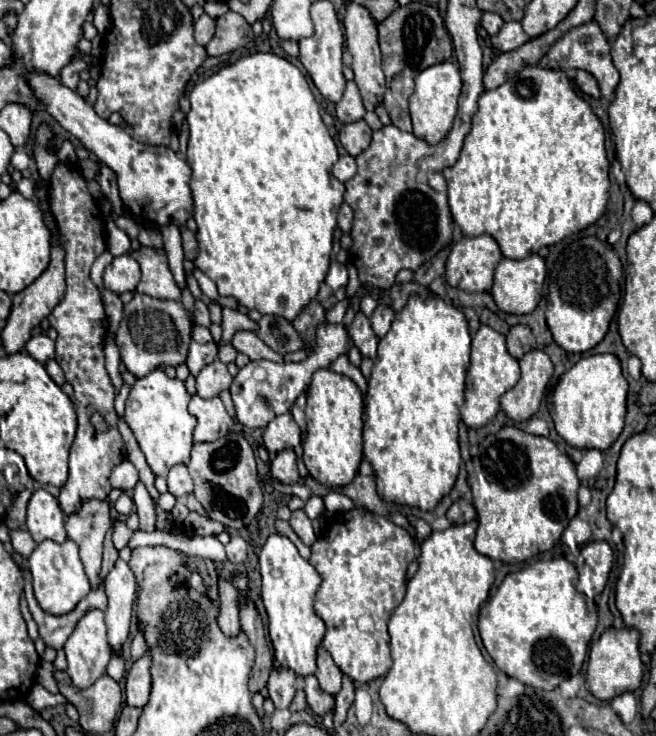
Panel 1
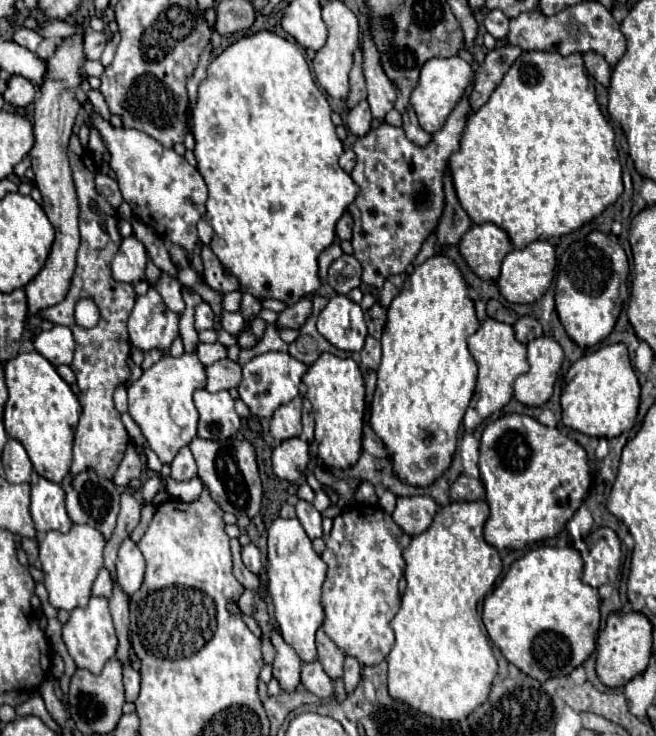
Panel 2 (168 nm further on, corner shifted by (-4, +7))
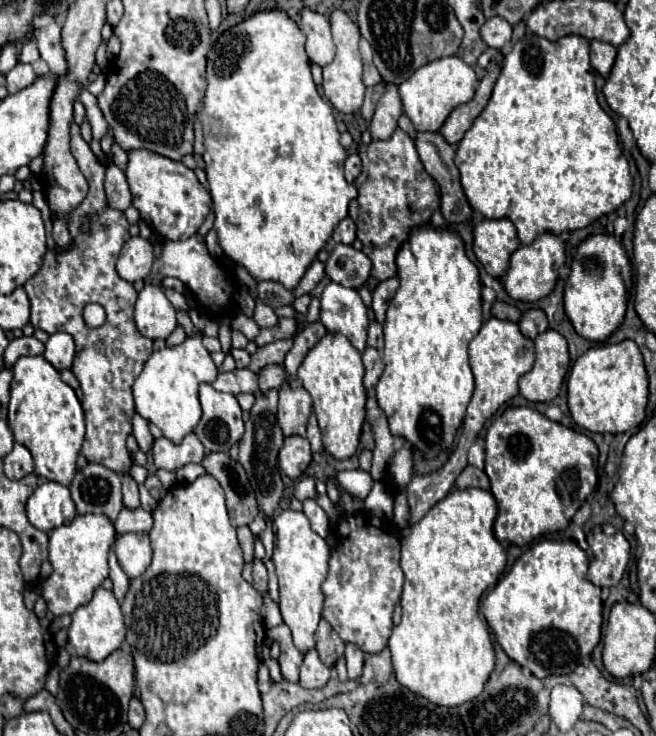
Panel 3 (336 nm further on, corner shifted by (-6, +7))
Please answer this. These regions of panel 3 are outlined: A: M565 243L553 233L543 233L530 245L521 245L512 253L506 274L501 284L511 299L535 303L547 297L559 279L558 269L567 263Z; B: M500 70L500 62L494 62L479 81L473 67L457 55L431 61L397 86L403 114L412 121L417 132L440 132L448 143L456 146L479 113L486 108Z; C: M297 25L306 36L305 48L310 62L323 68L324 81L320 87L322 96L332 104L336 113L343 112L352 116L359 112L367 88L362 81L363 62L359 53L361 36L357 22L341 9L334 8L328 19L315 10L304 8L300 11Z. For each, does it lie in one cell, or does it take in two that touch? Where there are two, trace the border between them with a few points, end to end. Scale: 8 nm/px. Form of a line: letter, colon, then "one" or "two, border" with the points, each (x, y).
A: one
B: two, border (479, 81), (473, 95), (465, 102), (459, 104), (448, 115), (441, 125), (440, 131)
C: two, border (329, 19), (328, 22), (335, 50), (331, 61), (322, 67)

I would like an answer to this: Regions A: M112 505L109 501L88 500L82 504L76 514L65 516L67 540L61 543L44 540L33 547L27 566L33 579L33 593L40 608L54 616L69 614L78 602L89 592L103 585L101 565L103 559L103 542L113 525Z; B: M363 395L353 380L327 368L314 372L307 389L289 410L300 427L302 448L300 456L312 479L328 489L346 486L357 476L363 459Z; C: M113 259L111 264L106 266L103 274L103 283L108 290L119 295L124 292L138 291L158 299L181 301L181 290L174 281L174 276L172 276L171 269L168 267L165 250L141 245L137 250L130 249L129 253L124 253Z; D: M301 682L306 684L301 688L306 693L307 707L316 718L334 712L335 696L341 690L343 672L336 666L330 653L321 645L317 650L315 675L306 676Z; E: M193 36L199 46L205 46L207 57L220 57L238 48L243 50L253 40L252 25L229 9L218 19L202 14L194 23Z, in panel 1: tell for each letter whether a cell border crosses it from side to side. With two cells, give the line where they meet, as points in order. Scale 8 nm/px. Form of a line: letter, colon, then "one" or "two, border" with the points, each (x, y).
A: two, border (67, 539), (70, 539), (78, 549), (79, 559), (91, 590)
B: two, border (305, 391), (304, 419), (306, 427), (303, 433)
C: two, border (128, 254), (137, 261), (140, 270), (140, 278), (136, 285), (136, 290)
D: two, border (315, 674), (318, 684), (334, 697)
E: two, border (216, 19), (215, 31), (205, 47)

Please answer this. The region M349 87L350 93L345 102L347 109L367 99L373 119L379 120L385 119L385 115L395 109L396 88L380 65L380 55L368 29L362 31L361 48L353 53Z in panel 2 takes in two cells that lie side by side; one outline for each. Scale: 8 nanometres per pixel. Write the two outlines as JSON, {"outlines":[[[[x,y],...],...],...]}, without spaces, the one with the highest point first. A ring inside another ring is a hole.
{"outlines":[[[[368,29],[362,31],[361,49],[363,49],[363,71],[370,112],[373,119],[383,120],[389,111],[395,109],[396,88],[380,65],[380,55]]],[[[358,48],[353,53],[353,66],[349,73],[350,93],[345,102],[347,109],[353,108],[358,102],[367,99],[367,85],[363,71],[363,49]]]]}

